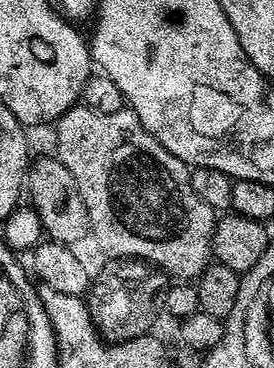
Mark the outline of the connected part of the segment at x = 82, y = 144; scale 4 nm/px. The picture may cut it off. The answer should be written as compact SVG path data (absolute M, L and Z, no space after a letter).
M75 105L69 107L59 117L53 131L54 143L58 146L56 157L66 166L68 173L72 173L72 177L76 177L76 189L80 189L80 197L84 201L84 209L88 209L90 235L92 239L98 242L99 249L107 251L110 257L117 257L122 261L145 261L147 264L161 269L167 276L177 277L182 281L197 280L202 270L209 267L212 262L210 242L214 236L216 213L211 207L204 205L204 201L200 201L200 197L196 197L196 193L192 190L192 185L190 184L191 168L187 167L184 161L180 161L172 153L168 153L168 149L164 149L164 145L160 145L160 141L156 141L156 137L152 137L152 133L148 133L148 129L144 129L144 125L138 120L136 113L129 109L123 109L116 113L96 113L84 105Z

